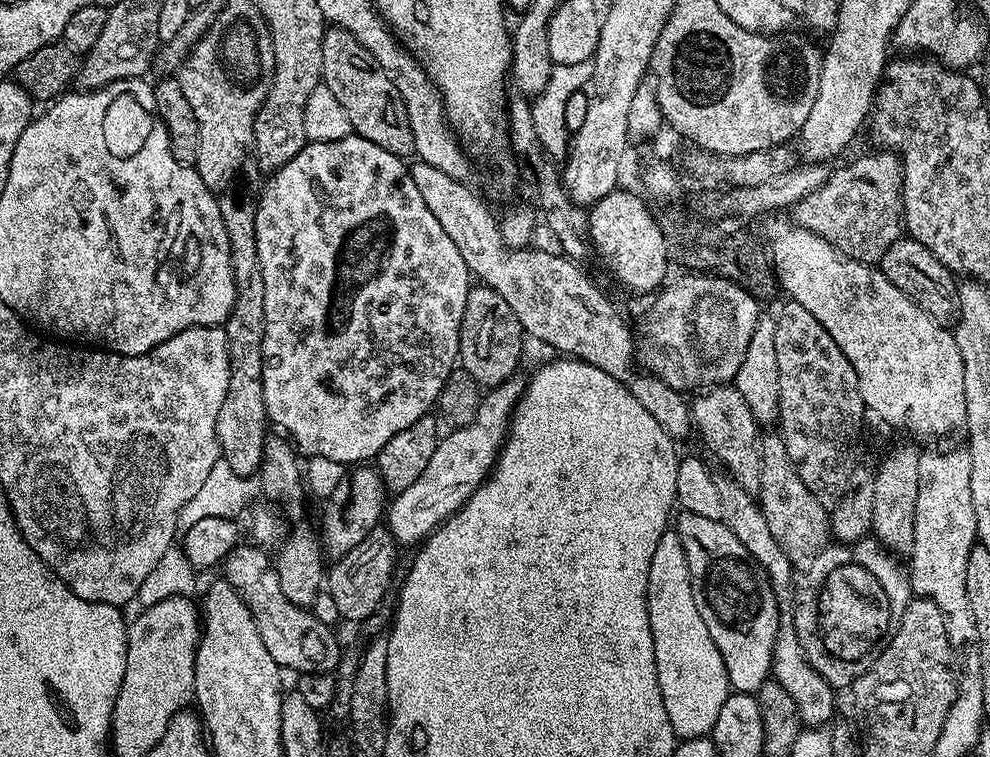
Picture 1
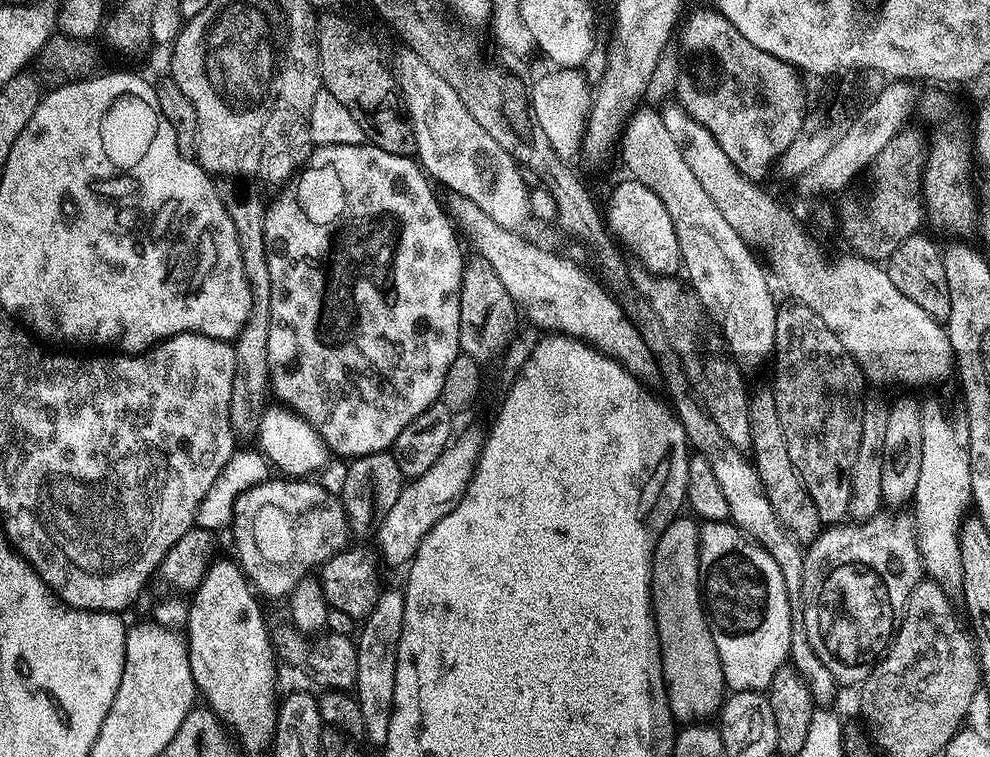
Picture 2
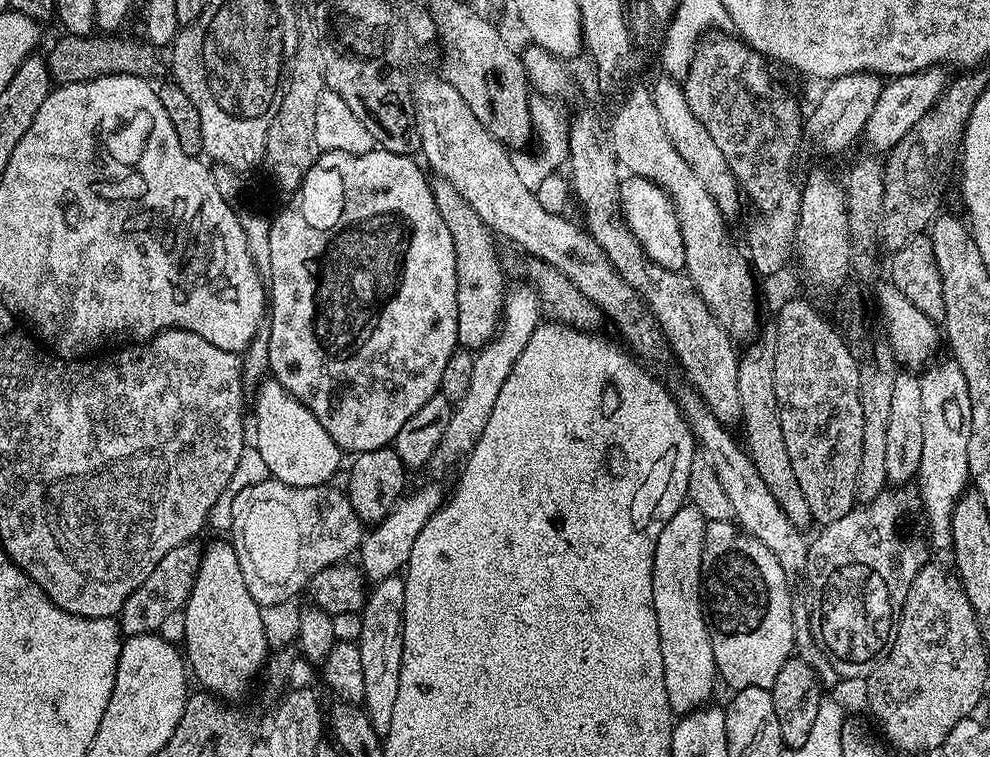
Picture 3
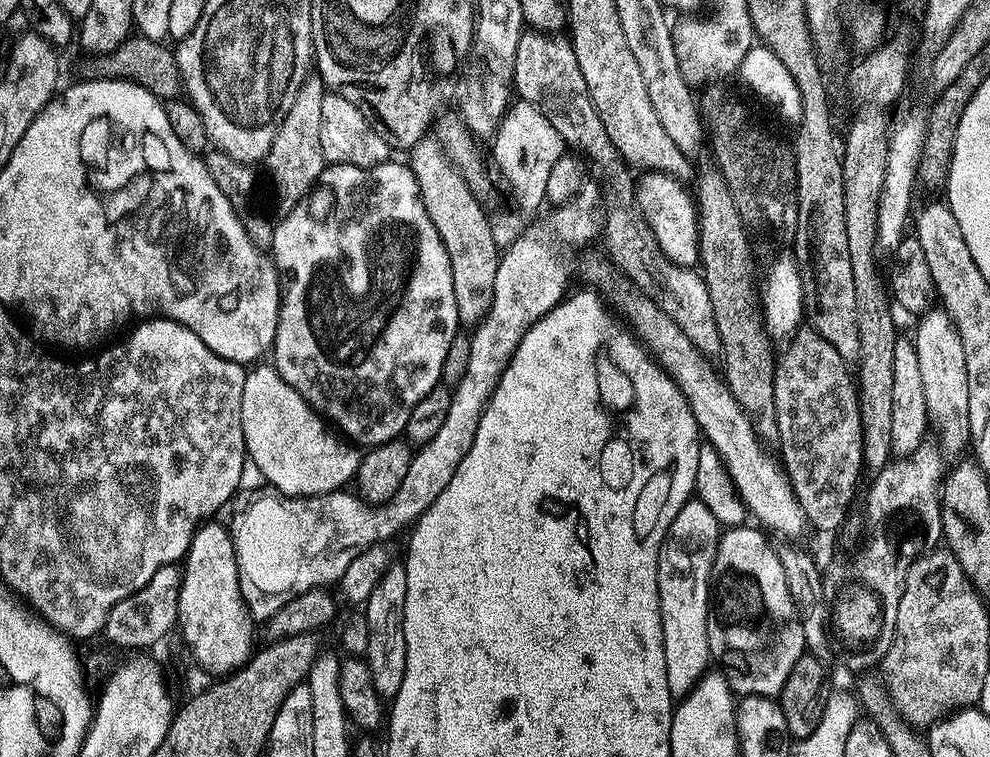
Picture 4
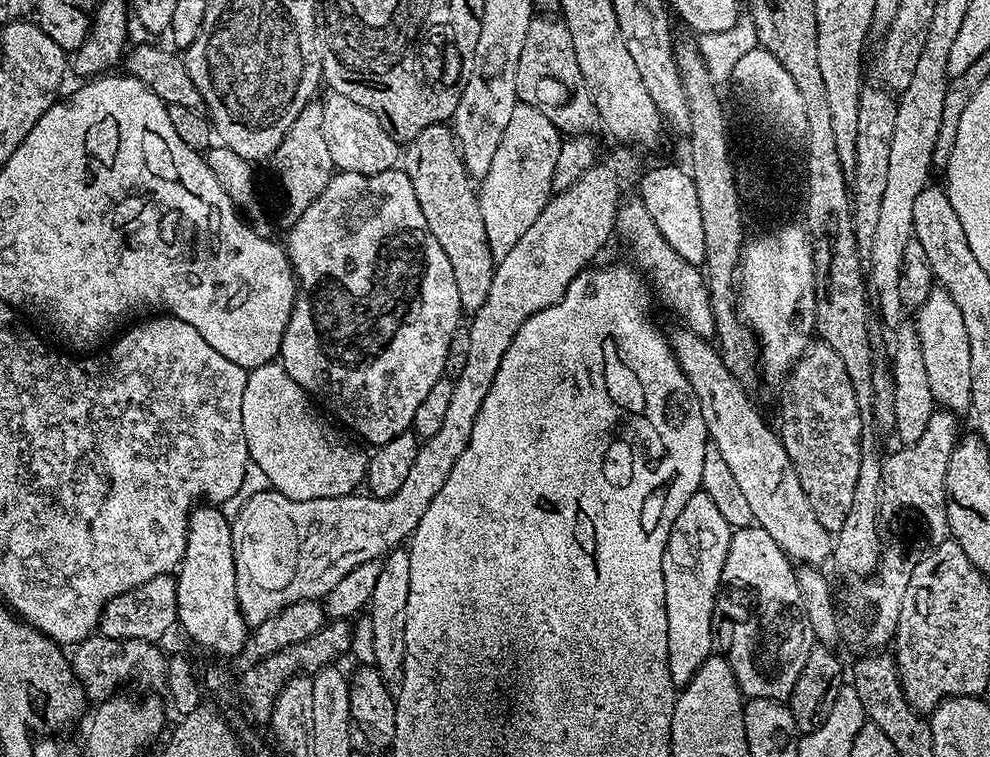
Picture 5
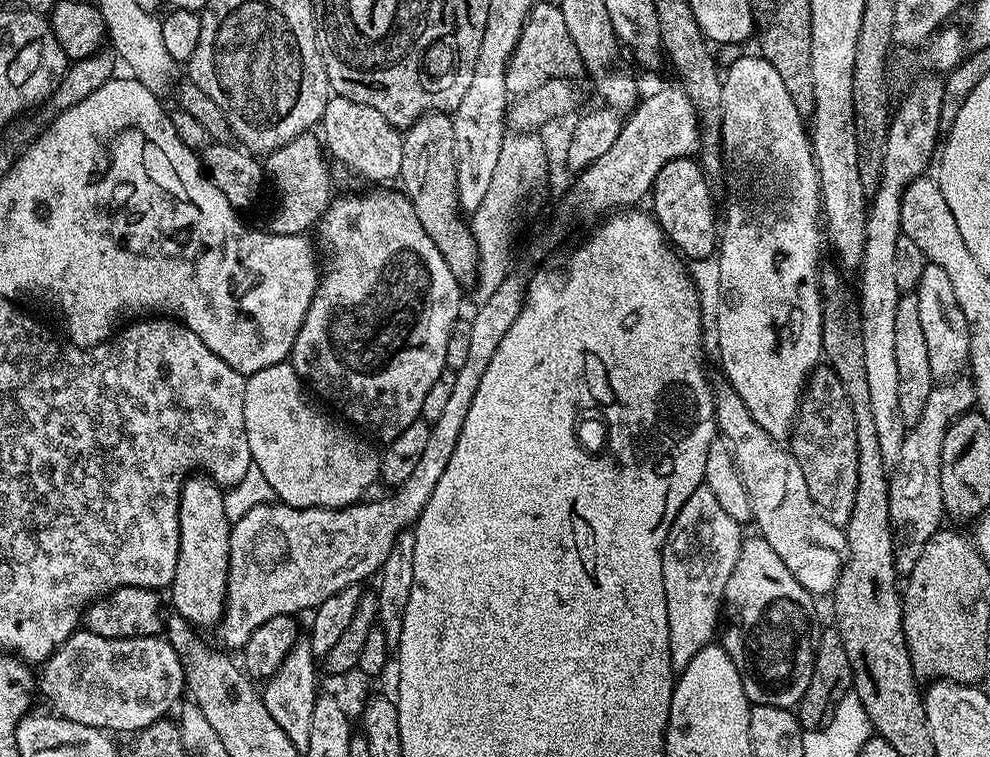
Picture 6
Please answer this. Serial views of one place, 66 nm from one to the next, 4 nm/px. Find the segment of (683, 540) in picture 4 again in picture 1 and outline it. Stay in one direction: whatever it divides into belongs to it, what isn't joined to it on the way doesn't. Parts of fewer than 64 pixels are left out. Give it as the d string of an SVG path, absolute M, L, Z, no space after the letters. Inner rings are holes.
M674 530L664 532L662 538L658 538L654 558L650 558L646 610L650 618L650 634L654 638L656 677L662 690L662 702L666 702L666 714L670 714L670 726L674 726L680 740L707 737L714 722L718 722L718 710L722 710L722 702L726 702L730 695L730 685L726 662L722 662L722 654L718 654L718 646L714 646L714 638L710 638L710 630L706 630L706 622L702 622L702 614L698 614L698 606L694 603L690 566L686 566L686 550L682 550L682 538L678 538Z

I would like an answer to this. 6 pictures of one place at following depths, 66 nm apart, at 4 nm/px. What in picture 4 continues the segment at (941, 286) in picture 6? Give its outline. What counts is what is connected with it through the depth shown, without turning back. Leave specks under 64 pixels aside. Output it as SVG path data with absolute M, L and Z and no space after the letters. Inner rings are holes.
M943 310L925 312L919 317L914 343L918 354L918 367L922 373L922 387L926 393L926 410L931 431L941 453L945 457L959 457L963 448L969 447L970 434L970 386L966 378L966 350L962 350L962 338L954 322Z

